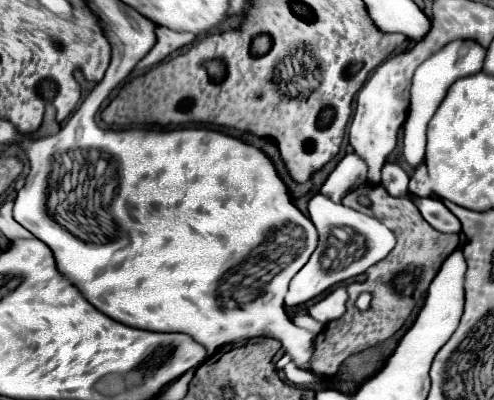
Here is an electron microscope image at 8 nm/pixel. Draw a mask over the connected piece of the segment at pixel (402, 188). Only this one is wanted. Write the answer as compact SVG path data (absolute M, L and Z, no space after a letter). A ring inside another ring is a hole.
M386 162L381 169L381 184L393 197L409 195L409 175L398 164Z

